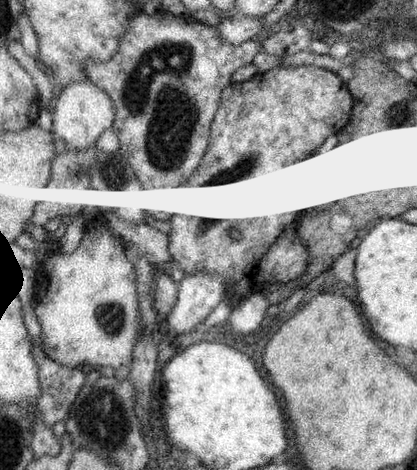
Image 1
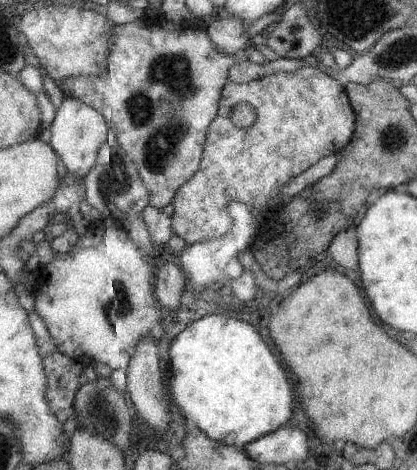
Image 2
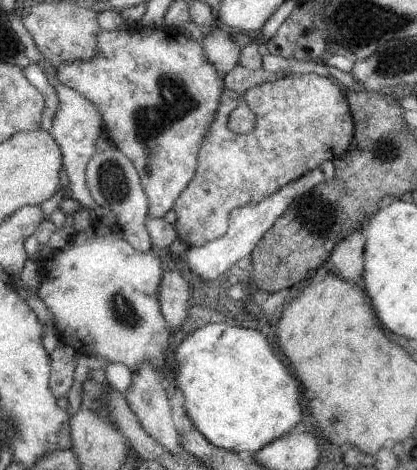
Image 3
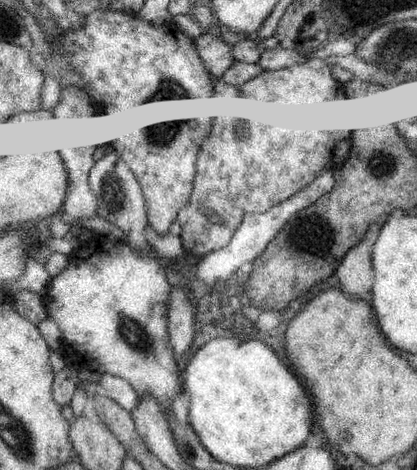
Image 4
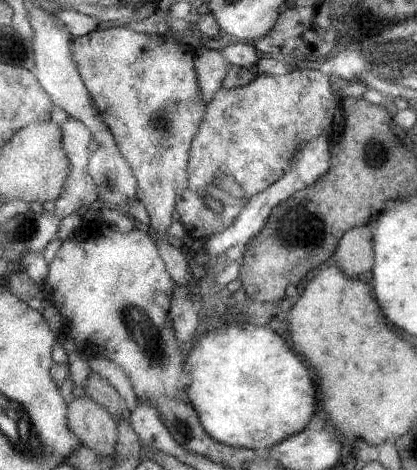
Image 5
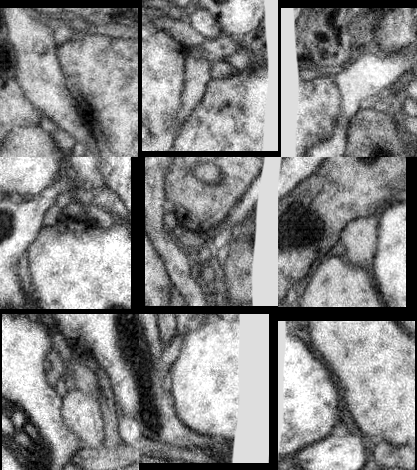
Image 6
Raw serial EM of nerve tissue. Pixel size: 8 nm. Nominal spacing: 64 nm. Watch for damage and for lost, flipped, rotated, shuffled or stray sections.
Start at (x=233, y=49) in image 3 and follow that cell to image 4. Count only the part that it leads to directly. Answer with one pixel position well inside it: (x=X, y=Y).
(x=216, y=55)

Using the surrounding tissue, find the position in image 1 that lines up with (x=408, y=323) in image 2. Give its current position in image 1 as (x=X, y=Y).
(x=408, y=338)

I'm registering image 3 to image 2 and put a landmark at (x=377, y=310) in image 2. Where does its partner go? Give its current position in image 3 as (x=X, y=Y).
(x=377, y=318)

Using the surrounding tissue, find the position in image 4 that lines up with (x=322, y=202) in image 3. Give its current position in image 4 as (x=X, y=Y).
(x=324, y=218)

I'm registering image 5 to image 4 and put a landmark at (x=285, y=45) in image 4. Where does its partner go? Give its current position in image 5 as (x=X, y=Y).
(x=286, y=50)

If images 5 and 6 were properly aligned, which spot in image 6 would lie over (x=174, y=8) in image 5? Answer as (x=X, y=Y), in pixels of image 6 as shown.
(x=170, y=1)

